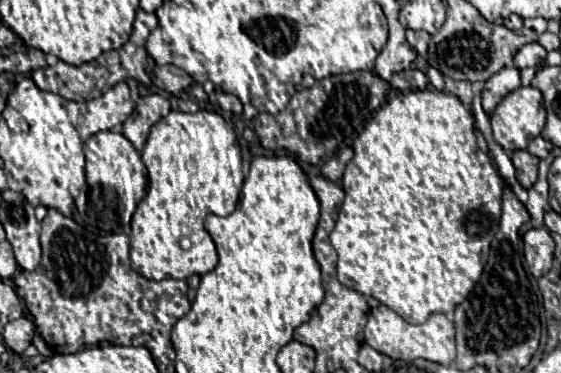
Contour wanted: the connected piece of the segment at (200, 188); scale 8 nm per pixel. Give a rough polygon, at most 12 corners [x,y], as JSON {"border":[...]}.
{"border":[[169,111],[141,159],[131,267],[205,275],[241,149],[217,111]]}

